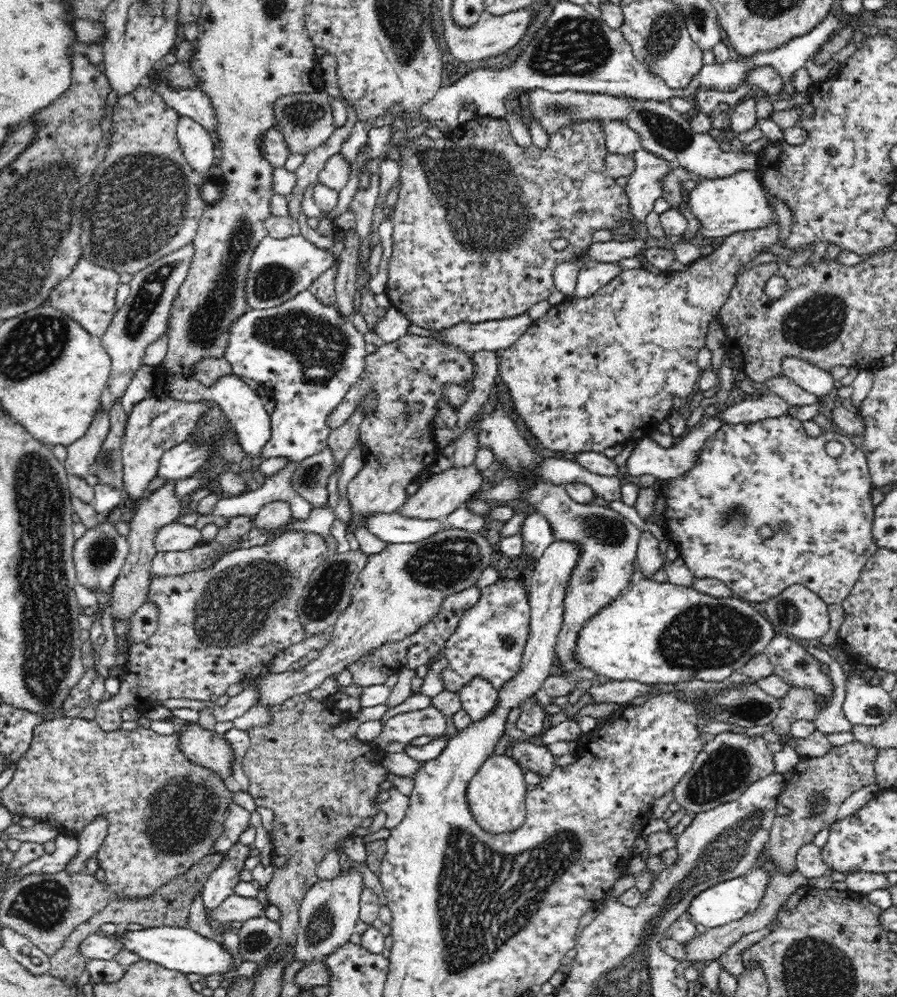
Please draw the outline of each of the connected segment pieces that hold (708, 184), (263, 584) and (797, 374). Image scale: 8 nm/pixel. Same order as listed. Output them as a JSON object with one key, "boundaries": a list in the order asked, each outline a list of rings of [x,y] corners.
{"boundaries":[[[[736,172],[730,178],[716,180],[697,179],[697,186],[686,193],[685,206],[690,207],[699,224],[697,236],[693,238],[723,239],[735,232],[753,231],[770,223],[778,223],[776,215],[766,198],[762,184],[754,172]]],[[[286,531],[285,533],[282,532],[282,534],[267,545],[258,545],[248,548],[240,547],[238,550],[222,554],[212,568],[188,572],[180,576],[152,577],[149,584],[147,601],[154,603],[158,608],[158,628],[156,628],[156,632],[154,632],[152,636],[141,643],[134,643],[134,646],[128,650],[126,653],[128,661],[123,666],[123,670],[118,678],[120,683],[118,692],[112,695],[107,701],[101,702],[95,708],[95,722],[102,730],[108,733],[114,732],[114,730],[121,729],[122,721],[120,714],[122,714],[122,710],[128,708],[128,706],[134,706],[139,711],[146,711],[154,704],[157,704],[157,702],[172,700],[172,698],[215,701],[219,696],[225,694],[230,684],[236,684],[236,682],[250,682],[250,680],[254,679],[258,674],[264,672],[278,653],[286,651],[286,648],[290,648],[290,646],[298,644],[308,637],[306,631],[304,631],[304,627],[302,627],[300,623],[297,604],[302,597],[303,590],[306,588],[310,576],[312,576],[312,572],[314,572],[316,568],[324,568],[327,558],[332,551],[333,543],[328,537],[304,531]]],[[[784,358],[782,371],[800,388],[818,397],[828,395],[835,388],[831,373],[799,358]]]]}

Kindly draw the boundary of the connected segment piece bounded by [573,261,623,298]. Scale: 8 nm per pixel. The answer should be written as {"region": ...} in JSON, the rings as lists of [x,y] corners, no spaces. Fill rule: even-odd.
{"region":[[[590,262],[584,264],[577,274],[577,285],[573,296],[588,298],[619,275],[623,268],[618,263]]]}

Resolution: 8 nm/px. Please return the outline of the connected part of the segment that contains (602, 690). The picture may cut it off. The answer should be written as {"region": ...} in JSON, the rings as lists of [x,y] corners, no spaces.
{"region":[[[622,680],[612,681],[589,688],[591,697],[596,702],[615,702],[618,705],[634,700],[636,696],[646,695],[650,698],[652,687],[638,681]]]}

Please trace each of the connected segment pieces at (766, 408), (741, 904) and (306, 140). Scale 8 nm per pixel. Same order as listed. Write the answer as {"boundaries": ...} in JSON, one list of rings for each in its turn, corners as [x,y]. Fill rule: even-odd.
{"boundaries":[[[[771,391],[762,397],[745,399],[733,406],[721,410],[714,418],[723,423],[738,424],[758,422],[767,418],[776,418],[788,414],[789,404]]],[[[755,866],[748,874],[716,883],[697,894],[690,901],[687,908],[687,912],[690,913],[690,920],[695,925],[706,926],[707,929],[724,926],[730,921],[740,920],[743,916],[758,908],[769,882],[769,874],[760,869],[760,866]]],[[[322,89],[312,93],[287,94],[274,101],[276,129],[282,133],[291,155],[306,156],[333,136],[336,129],[330,101],[331,96]]]]}

